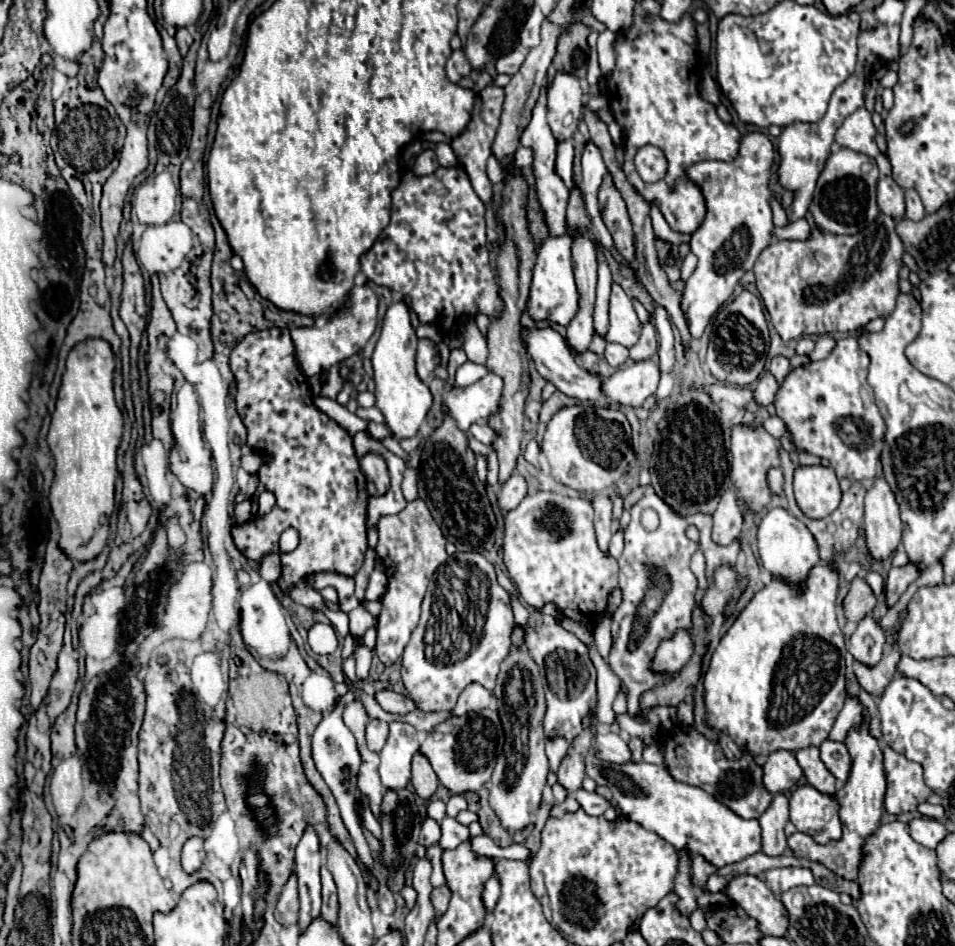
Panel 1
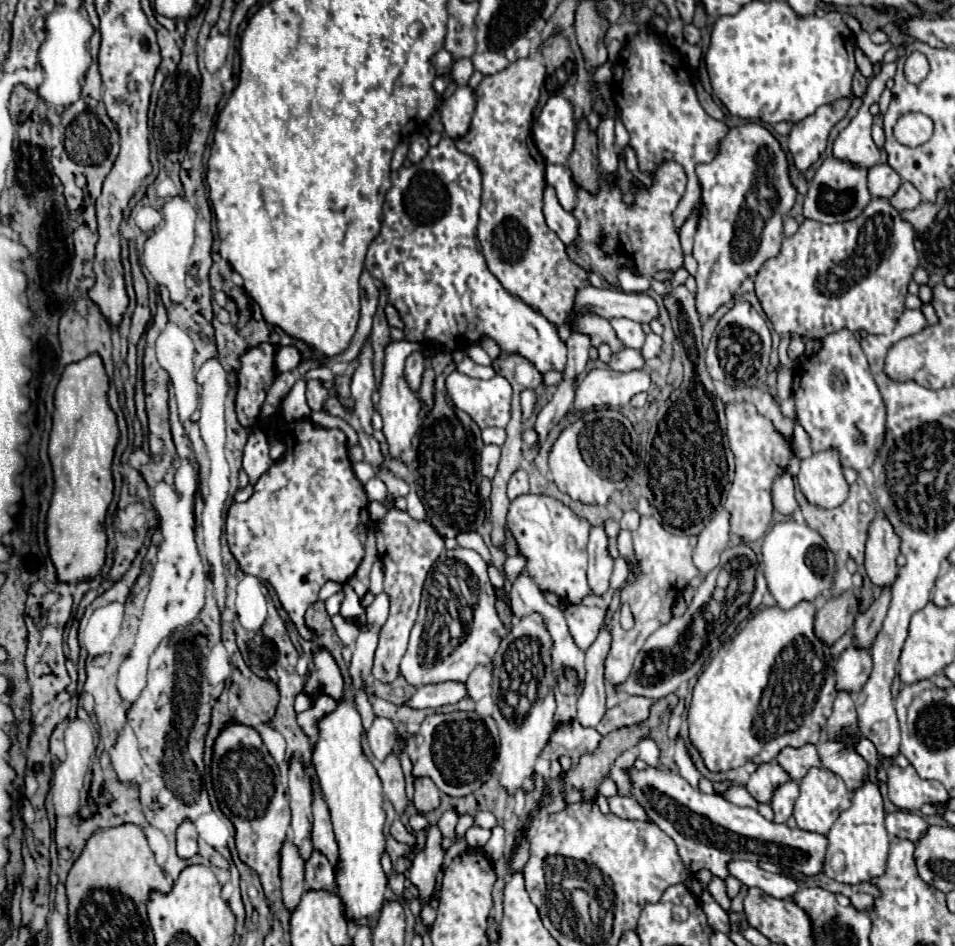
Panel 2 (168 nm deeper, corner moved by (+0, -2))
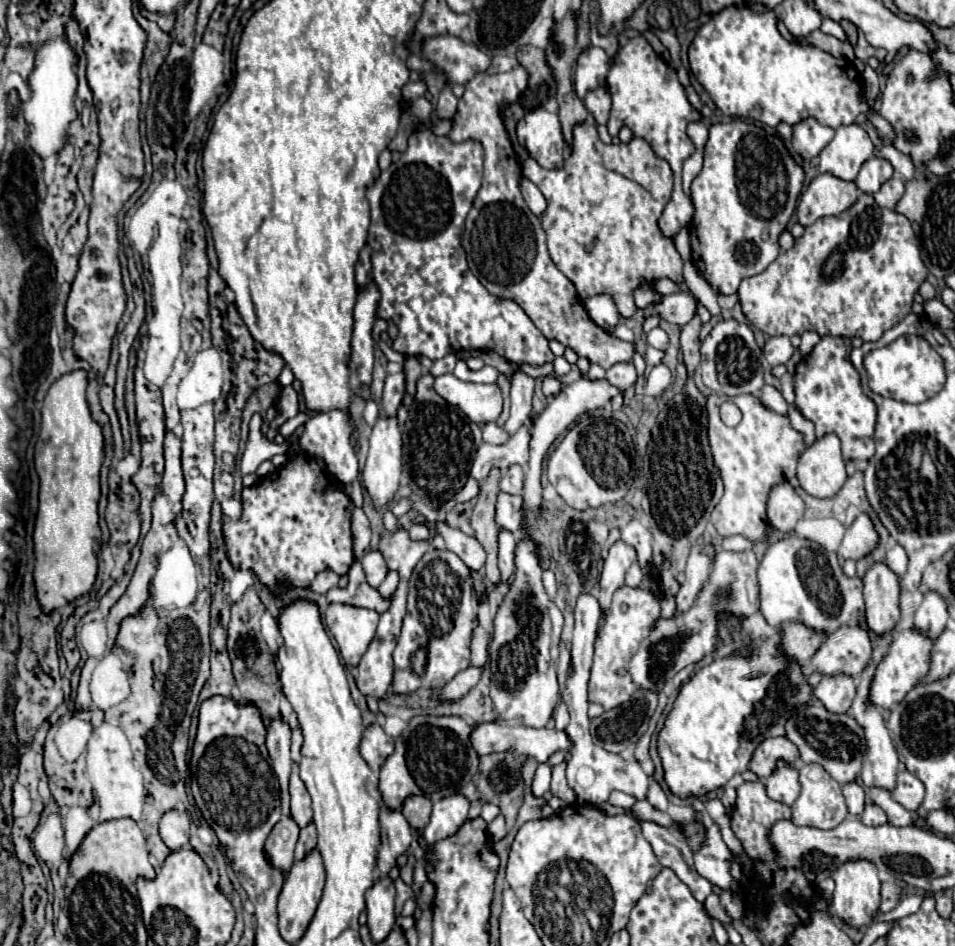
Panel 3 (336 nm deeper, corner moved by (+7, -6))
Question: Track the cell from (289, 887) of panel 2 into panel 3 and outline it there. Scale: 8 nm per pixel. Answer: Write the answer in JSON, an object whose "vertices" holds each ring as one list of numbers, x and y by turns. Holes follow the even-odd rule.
{"vertices":[[282,816,282,820,274,826,274,830,270,832,264,844,264,854,268,864,280,870,284,876,290,872,294,864,294,846,298,842,298,836,300,836,300,828,294,824,294,820]]}

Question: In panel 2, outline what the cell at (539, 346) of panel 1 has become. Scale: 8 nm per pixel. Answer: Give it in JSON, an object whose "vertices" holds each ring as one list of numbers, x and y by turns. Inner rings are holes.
{"vertices":[[441,138,437,146,429,148,421,162,401,166,391,172,391,188,383,202,383,226,369,246,365,268,371,276,385,284,389,304,397,308,405,324,405,340,433,344,443,352,451,352,477,344,483,336,489,336,499,344,503,354,519,354,535,364,535,368,543,374,549,370,563,370,567,362,567,348,559,340,557,328,537,310,511,296,489,272,485,258,477,248,479,206,481,172,477,168,477,160,457,150,451,138]]}

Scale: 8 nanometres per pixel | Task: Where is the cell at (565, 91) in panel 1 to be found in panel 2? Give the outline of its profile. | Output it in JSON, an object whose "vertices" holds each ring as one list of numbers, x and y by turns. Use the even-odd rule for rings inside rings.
{"vertices":[[555,94,541,108,533,124,533,140,547,164,567,164,573,150,575,120,567,98]]}

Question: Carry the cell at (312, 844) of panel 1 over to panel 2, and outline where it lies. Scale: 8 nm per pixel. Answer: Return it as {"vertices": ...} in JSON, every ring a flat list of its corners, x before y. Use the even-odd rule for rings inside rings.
{"vertices":[[299,756,289,760,289,806,291,806,291,830,293,842,297,844,301,856,307,860,313,852,311,844,311,782,305,774]]}

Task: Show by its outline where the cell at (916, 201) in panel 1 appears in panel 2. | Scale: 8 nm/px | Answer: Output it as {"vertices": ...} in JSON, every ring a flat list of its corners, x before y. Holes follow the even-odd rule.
{"vertices":[[903,182,901,184,901,188,889,198,889,202,891,202,891,206,895,208,895,210,911,210,911,208,915,208,919,202,921,202,921,194,917,192,917,188,913,186,913,184,909,184,909,182]]}

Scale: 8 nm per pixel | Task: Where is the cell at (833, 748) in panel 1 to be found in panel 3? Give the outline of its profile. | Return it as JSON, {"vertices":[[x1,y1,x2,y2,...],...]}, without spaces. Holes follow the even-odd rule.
{"vertices":[[848,782,848,784,842,784,842,792,846,798,848,812,852,816,860,816,864,812,864,796,866,796,864,788,858,782]]}

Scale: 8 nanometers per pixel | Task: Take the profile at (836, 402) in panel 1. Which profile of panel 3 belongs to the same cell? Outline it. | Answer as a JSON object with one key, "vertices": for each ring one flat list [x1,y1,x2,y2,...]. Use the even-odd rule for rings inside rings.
{"vertices":[[822,336,820,342,804,356,794,372,796,406,800,414,816,426,816,438,836,434,842,442,844,462,870,460,874,454,874,426,878,408,860,386,860,374,852,366,844,340,838,336]]}

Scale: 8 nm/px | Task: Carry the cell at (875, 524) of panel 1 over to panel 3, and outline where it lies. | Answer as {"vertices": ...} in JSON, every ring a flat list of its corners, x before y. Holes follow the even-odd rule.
{"vertices":[[876,562,868,568,862,582,868,628,876,634,890,630,894,620,898,620,898,576,884,562]]}

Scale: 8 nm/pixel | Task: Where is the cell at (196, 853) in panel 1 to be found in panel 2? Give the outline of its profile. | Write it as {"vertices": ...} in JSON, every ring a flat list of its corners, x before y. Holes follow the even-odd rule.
{"vertices":[[183,820,177,828,177,854,181,858,191,858,197,854,197,830,191,820]]}

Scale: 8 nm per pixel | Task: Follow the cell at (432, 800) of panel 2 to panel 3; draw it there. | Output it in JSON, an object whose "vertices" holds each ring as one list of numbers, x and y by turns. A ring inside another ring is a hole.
{"vertices":[[408,796,404,800,402,814,406,816,412,828,424,828,430,820,430,812,432,812,432,802,426,796]]}

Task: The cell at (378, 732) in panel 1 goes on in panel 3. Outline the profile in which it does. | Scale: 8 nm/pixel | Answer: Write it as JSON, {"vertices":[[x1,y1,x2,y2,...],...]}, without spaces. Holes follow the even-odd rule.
{"vertices":[[370,724,364,730,362,736,362,746,360,746,360,754,362,758,368,762,368,766,378,772,382,768,382,764,386,762,386,758,394,752,394,738,388,736,382,726,378,724]]}

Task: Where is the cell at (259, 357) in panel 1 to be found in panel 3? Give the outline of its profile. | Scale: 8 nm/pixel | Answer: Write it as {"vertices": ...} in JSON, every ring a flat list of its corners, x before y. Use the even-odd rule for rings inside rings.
{"vertices":[[294,454,288,462,258,484,242,490,242,514,238,520,222,518,222,534,228,560,236,570,252,570,258,580,274,594,282,596,286,588,308,588,318,572,332,570,338,576,346,574,354,562,354,536,352,536,352,512,354,504,348,494,334,484,334,478,326,472,324,464,308,454]]}

